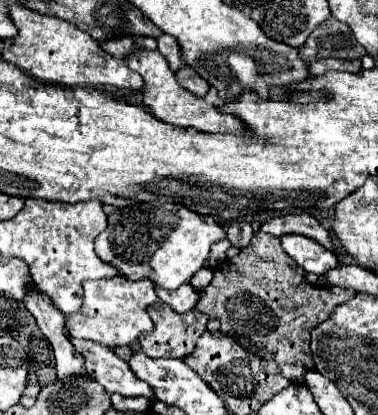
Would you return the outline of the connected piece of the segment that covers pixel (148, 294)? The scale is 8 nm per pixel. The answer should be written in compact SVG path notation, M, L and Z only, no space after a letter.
M115 275L111 279L99 279L99 281L85 281L83 283L85 297L83 297L83 309L79 313L67 315L65 331L71 337L79 339L91 339L105 347L119 347L119 345L137 345L139 335L151 333L155 329L147 309L159 301L157 293L153 291L153 283L147 279L131 281L123 275Z

